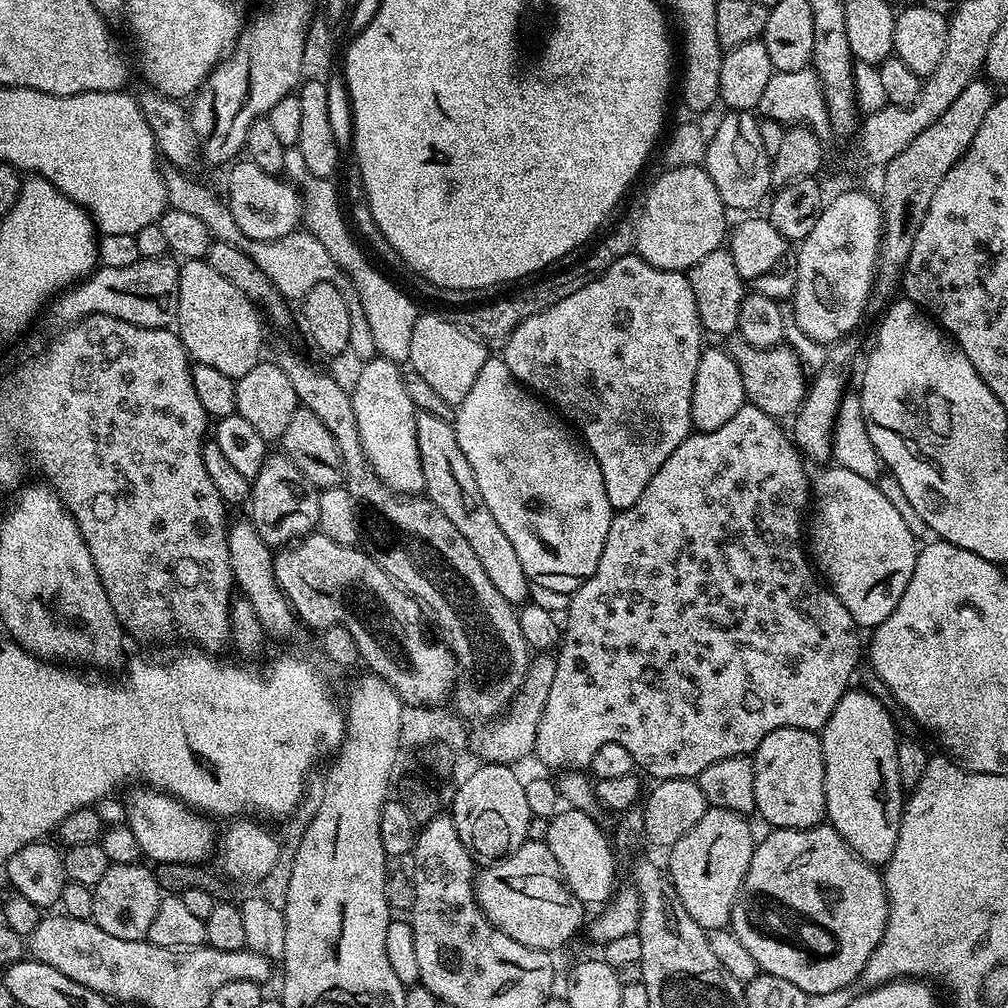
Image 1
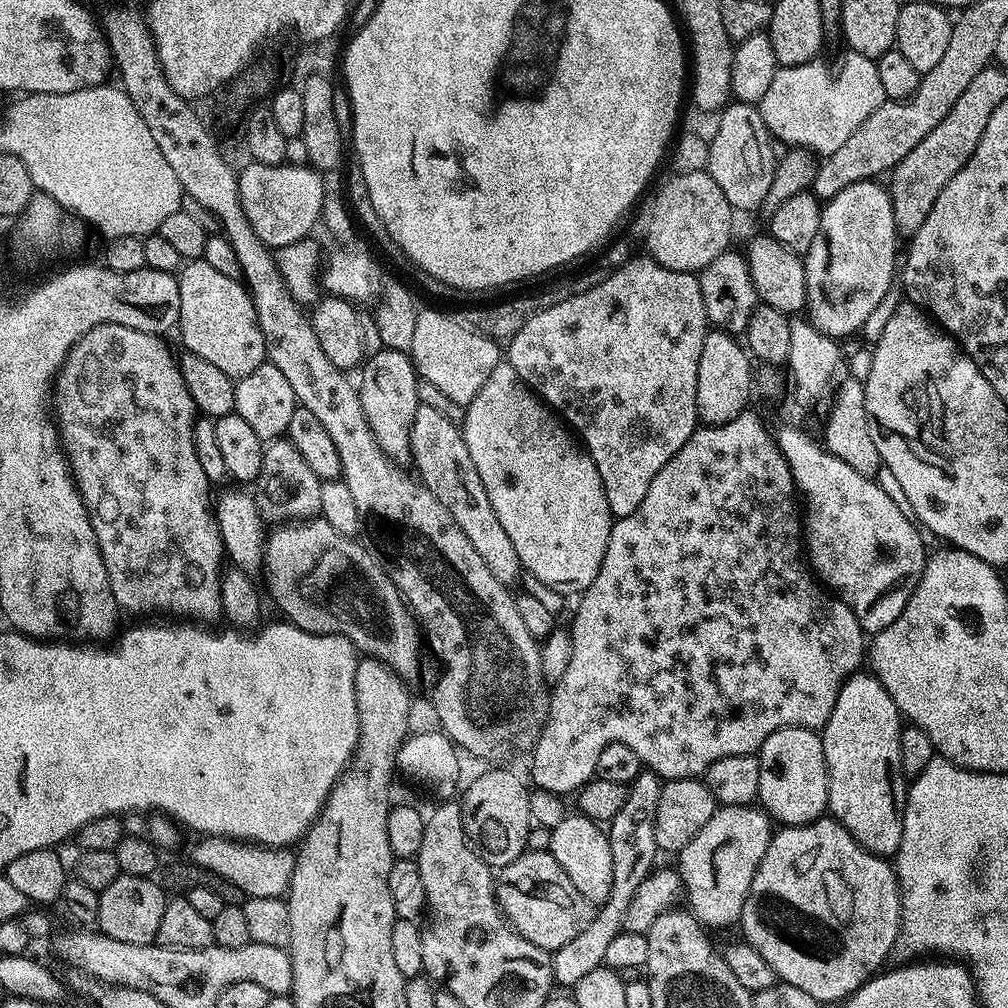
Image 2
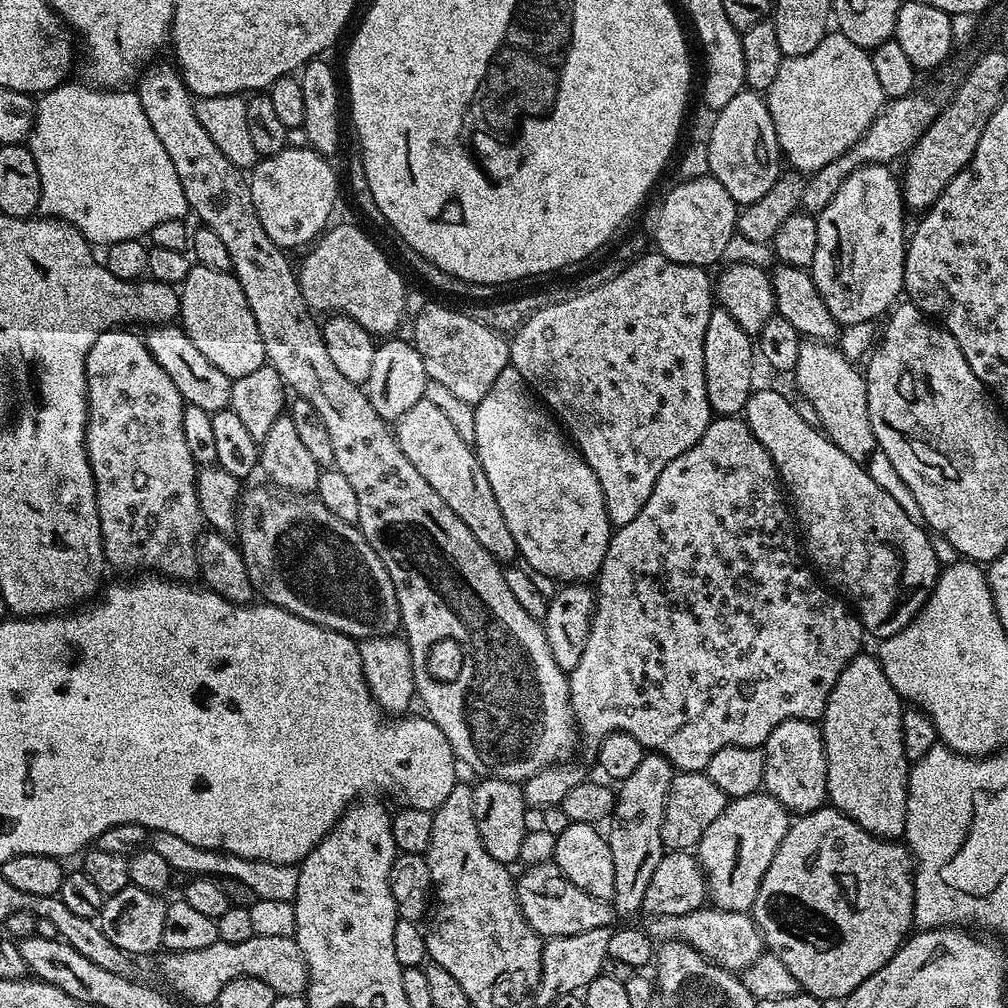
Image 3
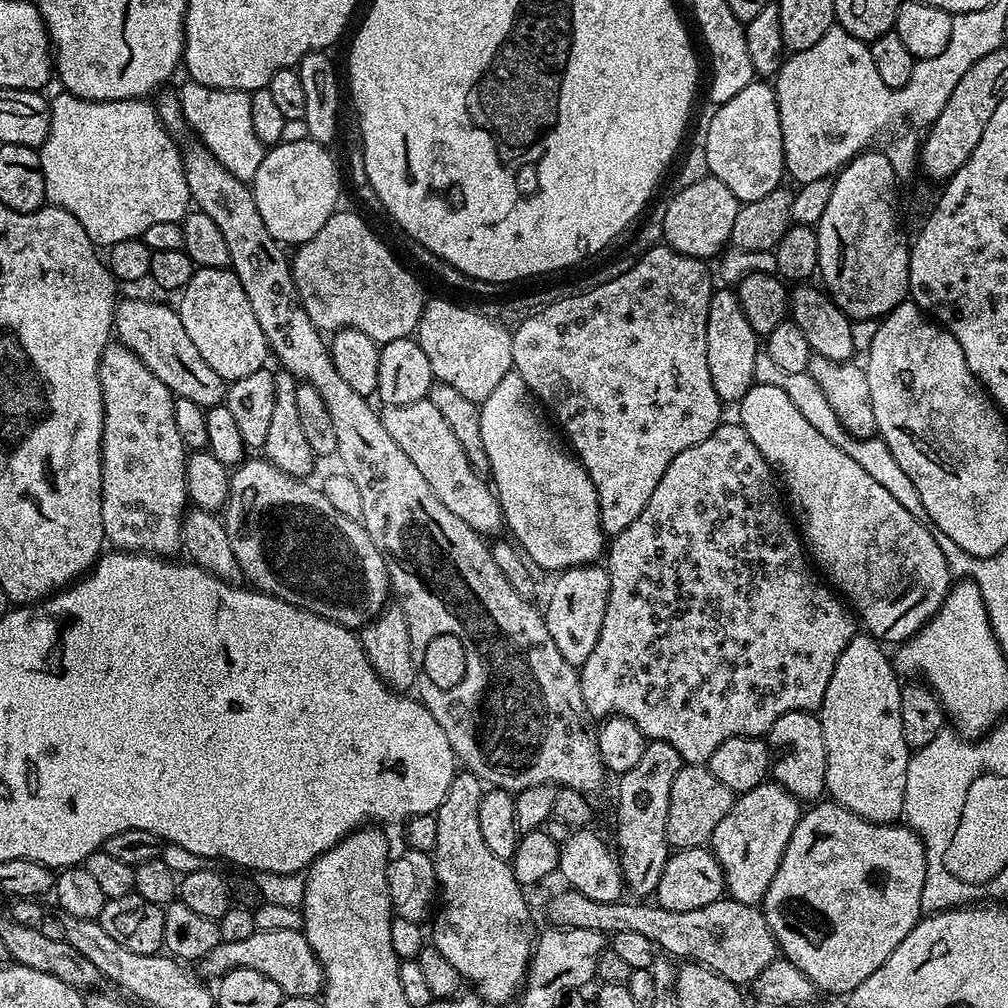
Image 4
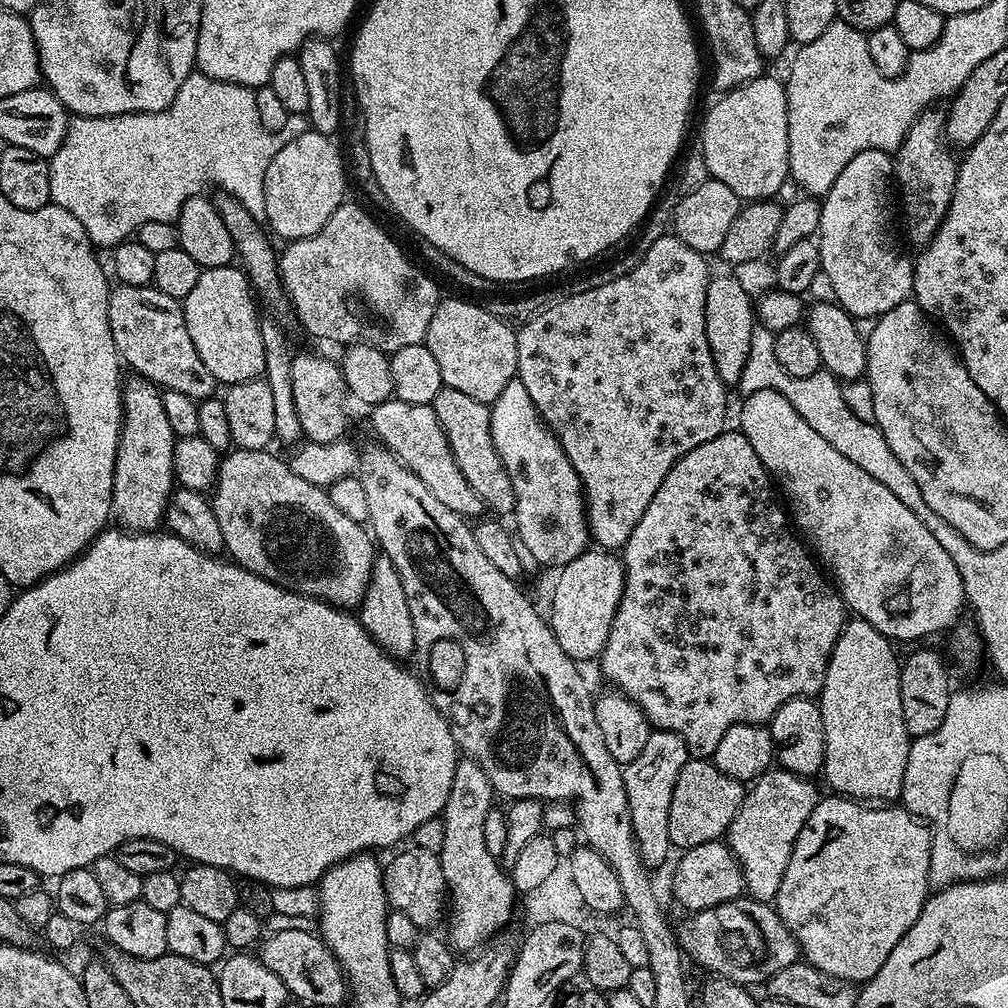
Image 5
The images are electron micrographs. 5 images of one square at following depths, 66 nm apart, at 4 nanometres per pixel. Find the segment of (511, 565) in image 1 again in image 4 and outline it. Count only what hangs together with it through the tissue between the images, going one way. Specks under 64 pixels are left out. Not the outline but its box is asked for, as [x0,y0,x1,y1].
[382,398,505,538]

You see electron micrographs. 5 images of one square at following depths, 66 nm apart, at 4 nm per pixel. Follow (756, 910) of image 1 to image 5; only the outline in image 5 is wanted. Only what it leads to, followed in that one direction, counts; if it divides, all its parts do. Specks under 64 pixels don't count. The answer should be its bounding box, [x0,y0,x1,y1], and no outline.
[774,794,932,986]

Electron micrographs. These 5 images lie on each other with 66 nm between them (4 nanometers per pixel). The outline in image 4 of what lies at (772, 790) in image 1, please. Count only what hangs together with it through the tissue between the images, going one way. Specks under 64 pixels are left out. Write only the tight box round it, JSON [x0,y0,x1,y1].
[766,712,826,802]

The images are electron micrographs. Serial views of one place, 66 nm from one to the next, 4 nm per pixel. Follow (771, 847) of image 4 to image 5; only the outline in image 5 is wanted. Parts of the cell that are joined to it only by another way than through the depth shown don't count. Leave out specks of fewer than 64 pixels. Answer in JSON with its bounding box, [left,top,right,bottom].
[726,766,818,901]

